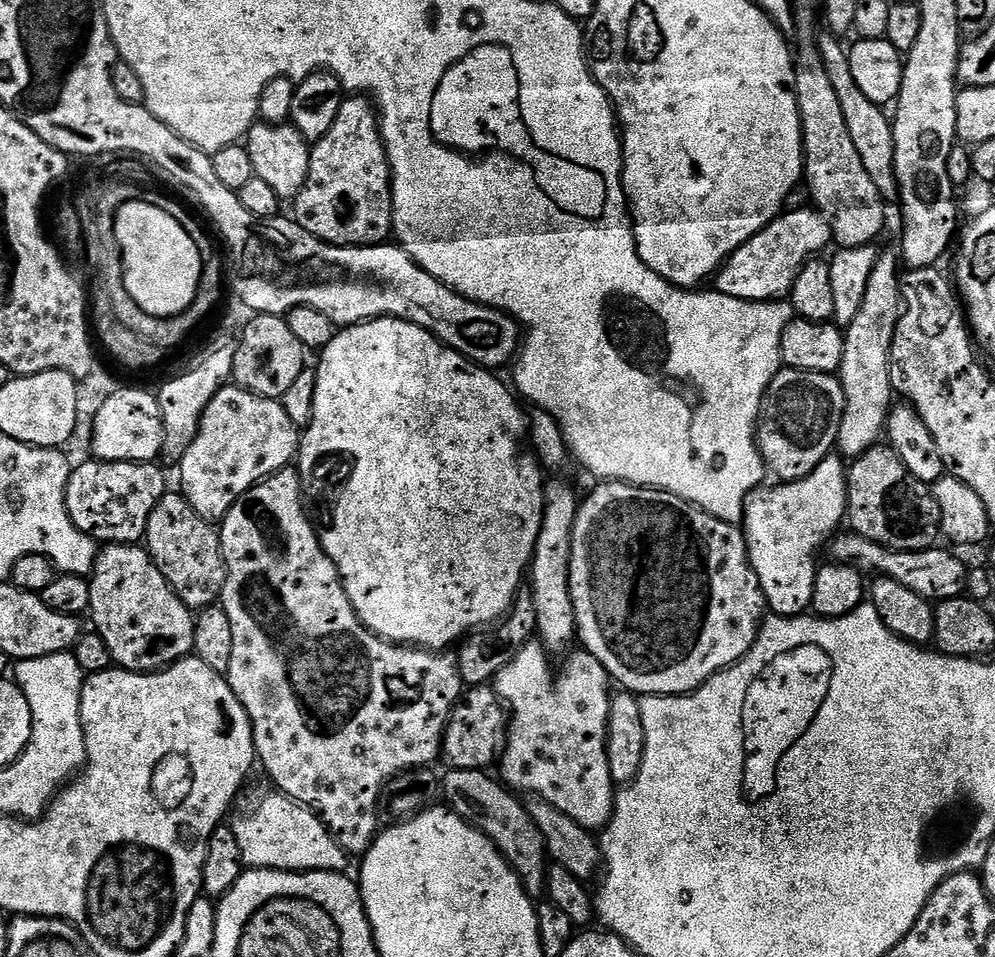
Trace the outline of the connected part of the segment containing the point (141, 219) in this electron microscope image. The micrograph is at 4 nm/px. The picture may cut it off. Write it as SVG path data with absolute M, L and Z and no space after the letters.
M143 198L126 202L116 211L116 233L124 255L124 285L128 296L154 318L167 318L186 311L200 289L200 275L206 271L205 257L200 255L194 238L186 234L184 227L170 218L166 210L158 210L158 206Z

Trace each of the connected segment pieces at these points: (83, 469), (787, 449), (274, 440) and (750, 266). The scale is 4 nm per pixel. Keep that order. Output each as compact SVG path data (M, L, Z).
M88 458L85 464L79 465L77 463L72 469L64 495L64 505L70 514L70 522L78 530L82 530L82 534L86 534L91 540L95 540L101 545L139 545L144 540L148 529L150 514L154 514L154 506L158 506L158 502L164 497L166 491L164 472L158 465L159 463L156 462L137 462L134 460L110 462L95 458Z
M789 367L777 372L764 395L760 419L756 425L756 446L760 450L760 457L764 459L765 469L771 475L773 472L777 476L775 479L780 482L801 480L809 476L818 462L833 455L843 413L844 391L835 375L827 372L802 372L798 368Z
M235 386L220 388L202 414L200 429L194 442L190 442L190 450L186 450L179 462L179 487L183 496L203 520L223 521L224 515L255 484L297 459L301 435L301 429L290 422L290 414L286 414L280 400L262 398Z
M815 207L785 210L771 220L750 242L746 242L734 255L725 260L714 277L715 291L739 300L776 302L791 293L794 282L808 261L819 257L827 244L833 243L829 217L821 215Z

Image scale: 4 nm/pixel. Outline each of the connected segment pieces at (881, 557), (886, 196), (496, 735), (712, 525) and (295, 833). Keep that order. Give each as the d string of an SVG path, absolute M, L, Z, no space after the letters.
M848 530L833 536L826 552L832 555L829 557L835 563L857 568L865 574L889 576L894 578L894 582L902 582L906 590L914 590L914 594L918 594L922 599L939 602L964 596L966 592L966 564L963 564L954 553L940 547L933 546L921 552L896 552L893 548L884 548L881 544L870 542Z
M829 32L817 35L820 57L823 66L826 67L827 78L834 87L834 94L841 103L842 116L846 120L846 128L850 132L851 141L854 142L858 155L862 158L862 165L870 174L871 181L878 188L878 193L885 202L899 201L898 178L894 170L894 134L892 133L892 120L883 107L874 104L862 93L858 84L854 81L853 71L850 70L849 58L845 45L839 37Z
M491 683L477 684L467 689L466 695L450 714L444 731L442 760L452 770L488 770L497 763L508 738L510 713Z
M600 482L597 485L588 497L585 495L581 499L570 538L570 598L574 602L579 643L583 651L602 662L609 677L615 683L617 680L621 689L637 697L687 696L689 692L701 688L711 676L717 676L725 668L739 662L754 646L760 625L766 619L764 591L758 582L758 574L754 574L752 569L743 531L735 523L719 520L718 517L695 508L693 504L687 504L682 498L658 488L637 488L634 484L619 482Z
M271 795L262 797L245 816L231 821L245 865L249 869L273 868L275 872L344 872L349 853L338 846L327 826L309 808L303 808L289 796Z

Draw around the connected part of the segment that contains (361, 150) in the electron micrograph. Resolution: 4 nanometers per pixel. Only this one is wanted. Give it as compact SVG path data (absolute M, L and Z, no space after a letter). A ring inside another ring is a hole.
M352 94L345 98L342 102L342 110L338 110L338 118L334 118L334 126L330 126L330 131L327 132L321 140L315 141L315 143L311 145L310 151L312 157L310 158L310 170L306 178L306 186L302 186L302 190L294 201L294 207L296 207L294 219L296 223L302 226L302 230L314 234L314 238L324 240L327 244L363 246L366 244L385 243L394 232L394 173L388 164L386 141L380 136L380 121L373 101L364 94Z

